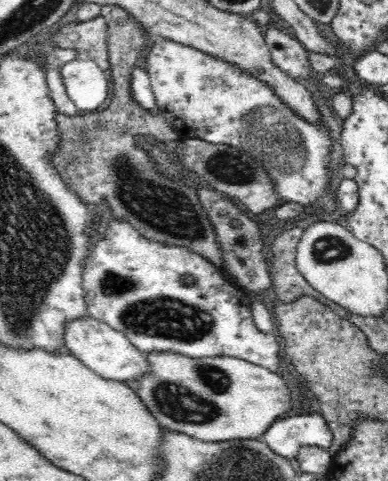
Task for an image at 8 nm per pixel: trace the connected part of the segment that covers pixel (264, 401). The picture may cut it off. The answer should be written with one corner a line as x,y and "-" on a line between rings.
165,350
165,352
145,352
145,359
149,363
149,372
137,378
135,393
162,428
185,433
199,441
224,442
261,438
269,426
281,419
281,416
291,408
291,392
281,375
240,358
233,356
191,358

